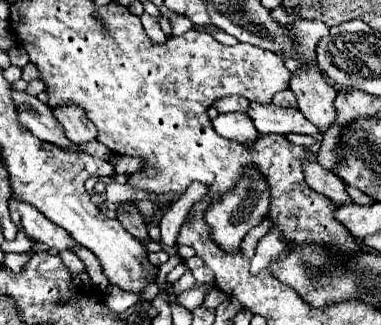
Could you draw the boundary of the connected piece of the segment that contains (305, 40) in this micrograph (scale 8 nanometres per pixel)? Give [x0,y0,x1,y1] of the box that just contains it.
[287,20,329,58]

